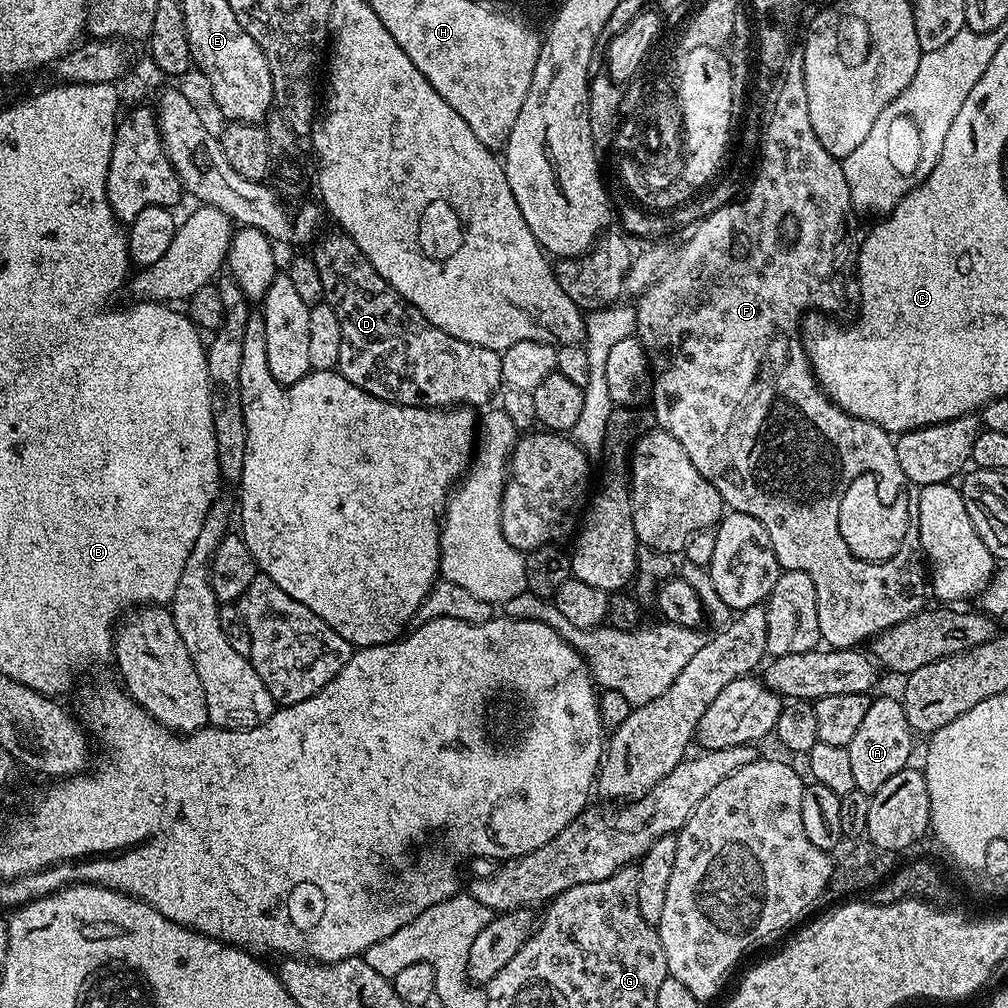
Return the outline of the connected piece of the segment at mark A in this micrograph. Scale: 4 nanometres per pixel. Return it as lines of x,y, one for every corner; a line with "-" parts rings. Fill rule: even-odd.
884,696
881,700
873,699
866,710
866,718
862,718
854,738
848,743
848,753
857,792
873,793
894,778
898,770
909,767
913,759
912,739
914,733
904,713
904,705
899,699
891,700

